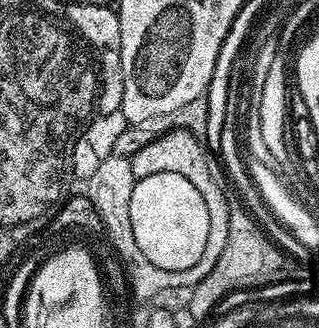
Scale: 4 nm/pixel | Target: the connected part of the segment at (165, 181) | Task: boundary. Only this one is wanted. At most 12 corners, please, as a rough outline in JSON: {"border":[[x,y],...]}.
{"border":[[185,175],[140,177],[129,202],[149,262],[185,271],[211,230]]}

